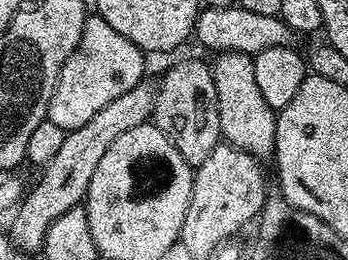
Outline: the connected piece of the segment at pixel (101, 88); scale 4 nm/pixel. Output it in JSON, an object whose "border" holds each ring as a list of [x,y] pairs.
{"border":[[[100,16],[86,17],[83,36],[75,52],[63,64],[55,92],[49,101],[48,125],[58,126],[61,132],[83,128],[91,116],[96,116],[111,100],[131,92],[146,77],[146,55],[127,36],[115,32]]]}

